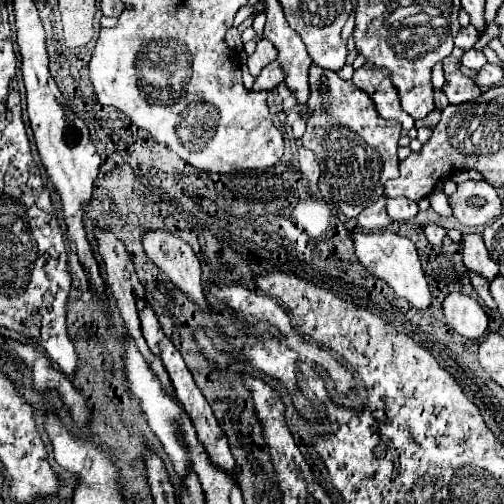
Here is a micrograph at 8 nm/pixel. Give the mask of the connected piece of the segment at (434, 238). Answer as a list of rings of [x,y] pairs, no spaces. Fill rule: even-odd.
[[[427,224],[425,228],[423,228],[423,232],[425,232],[425,236],[427,236],[427,240],[433,244],[433,246],[441,246],[441,242],[443,242],[443,238],[445,238],[445,228],[443,226],[439,226],[439,224]]]

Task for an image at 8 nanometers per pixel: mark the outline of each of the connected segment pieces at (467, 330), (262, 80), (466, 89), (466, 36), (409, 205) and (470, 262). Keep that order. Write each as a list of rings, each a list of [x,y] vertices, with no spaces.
[[[451,292],[443,300],[443,316],[447,324],[465,338],[481,338],[487,332],[487,314],[475,298]]]
[[[275,60],[275,62],[271,62],[269,66],[265,66],[263,74],[257,76],[253,88],[255,88],[255,90],[273,90],[273,88],[277,88],[281,82],[285,82],[285,72],[283,72],[281,64]]]
[[[445,62],[443,92],[449,100],[449,104],[463,104],[463,102],[469,102],[469,100],[475,100],[477,96],[481,96],[481,88],[471,78],[467,78],[459,70],[459,64],[455,64],[455,62]]]
[[[469,24],[469,26],[465,26],[465,28],[459,30],[459,34],[457,34],[457,38],[455,38],[455,46],[461,46],[461,48],[465,48],[465,50],[471,50],[477,40],[479,40],[479,34],[477,34],[477,30]]]
[[[387,198],[387,212],[391,220],[413,220],[419,212],[417,202],[411,202],[409,198]]]
[[[463,232],[463,264],[475,272],[485,276],[487,280],[493,280],[499,274],[499,264],[489,258],[481,234]]]

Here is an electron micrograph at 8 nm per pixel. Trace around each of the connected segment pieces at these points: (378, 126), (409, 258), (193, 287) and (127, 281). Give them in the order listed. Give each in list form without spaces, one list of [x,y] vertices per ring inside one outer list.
[[[313,64],[311,74],[309,74],[309,88],[311,88],[311,94],[309,94],[307,104],[309,104],[309,110],[313,110],[313,114],[307,118],[303,146],[313,150],[321,160],[321,178],[319,178],[321,198],[325,202],[339,206],[347,218],[357,218],[365,206],[377,202],[377,198],[383,194],[383,182],[387,178],[393,178],[399,174],[397,150],[401,126],[395,120],[383,120],[379,116],[373,100],[363,90],[359,90],[353,84],[353,80],[341,80],[333,70],[325,70],[325,68]]]
[[[353,230],[351,232],[351,240],[353,240],[353,250],[355,250],[359,262],[373,276],[377,276],[383,282],[387,282],[395,290],[397,296],[409,300],[415,308],[421,308],[421,310],[429,308],[429,300],[431,300],[429,286],[427,286],[425,274],[421,270],[421,262],[419,262],[415,244],[409,238],[399,236],[395,232],[389,232],[389,230],[383,230],[383,232],[361,232],[361,230]]]
[[[145,230],[141,240],[145,254],[169,276],[169,280],[199,308],[209,308],[201,284],[201,264],[193,248],[165,230]]]
[[[95,226],[95,238],[97,238],[97,244],[99,244],[99,254],[103,256],[103,262],[105,262],[107,286],[109,286],[111,294],[113,294],[115,300],[117,300],[117,306],[119,306],[121,316],[123,316],[123,322],[125,322],[125,330],[131,334],[131,338],[135,338],[135,344],[139,346],[141,354],[147,358],[147,362],[151,364],[151,368],[155,370],[155,374],[161,378],[163,388],[165,388],[169,394],[173,394],[173,386],[171,386],[171,382],[169,382],[169,378],[167,378],[167,372],[165,372],[165,368],[163,368],[163,362],[159,362],[159,358],[155,358],[155,356],[151,354],[151,350],[149,350],[149,346],[147,346],[147,342],[145,342],[145,338],[143,338],[143,334],[141,334],[141,322],[139,322],[139,314],[137,314],[137,304],[135,304],[135,302],[137,302],[137,298],[145,298],[145,292],[143,292],[143,286],[141,286],[141,282],[139,282],[139,278],[137,278],[137,274],[135,274],[135,270],[133,270],[131,256],[129,256],[129,252],[125,250],[125,246],[121,244],[121,240],[119,240],[111,230],[107,230],[105,226]]]

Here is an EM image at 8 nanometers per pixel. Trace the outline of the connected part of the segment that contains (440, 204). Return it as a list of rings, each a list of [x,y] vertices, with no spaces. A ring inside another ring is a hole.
[[[445,194],[429,196],[429,202],[431,202],[431,208],[435,212],[439,212],[441,216],[451,216],[451,208],[447,208],[447,196]]]

